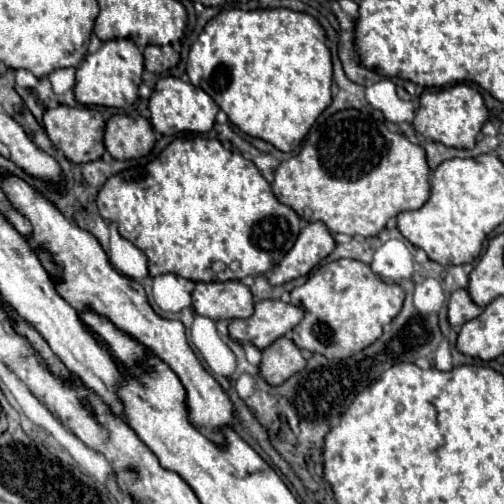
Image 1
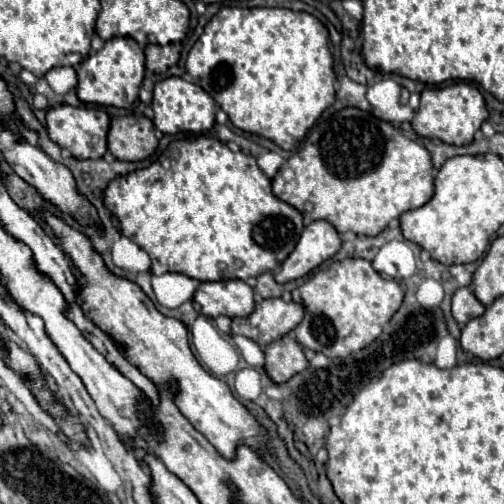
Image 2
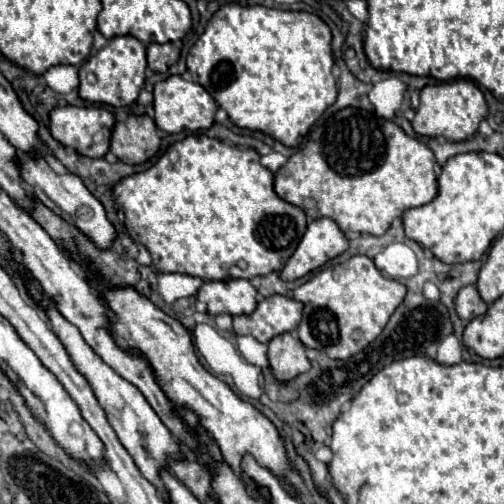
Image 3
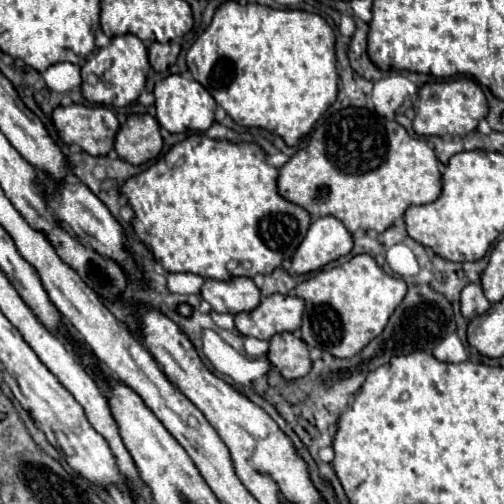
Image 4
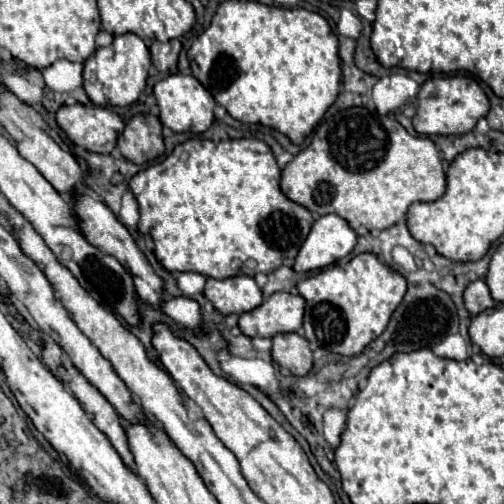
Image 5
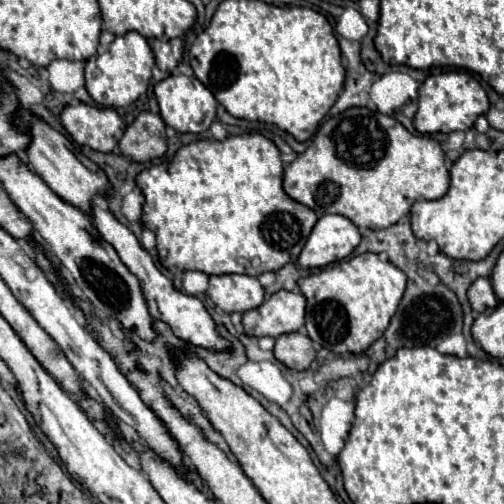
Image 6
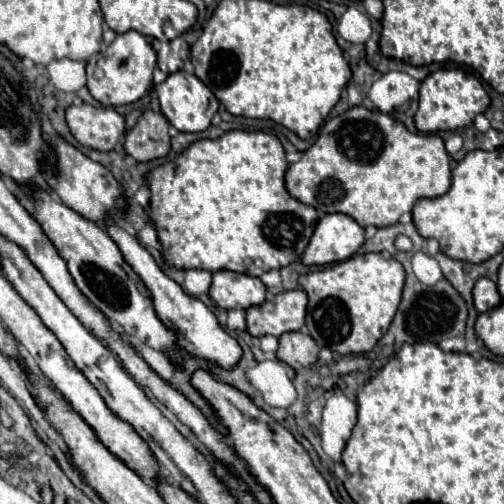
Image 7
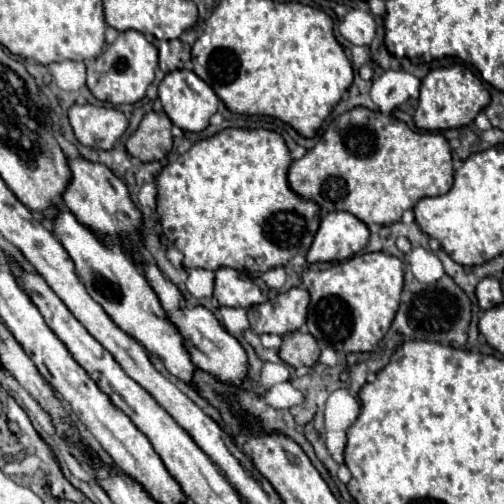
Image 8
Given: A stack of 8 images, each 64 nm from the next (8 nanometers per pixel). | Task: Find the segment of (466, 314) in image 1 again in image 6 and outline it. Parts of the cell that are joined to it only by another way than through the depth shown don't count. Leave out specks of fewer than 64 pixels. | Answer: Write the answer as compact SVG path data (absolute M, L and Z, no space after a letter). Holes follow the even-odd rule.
M478 278L472 282L472 286L468 288L468 302L474 312L484 312L498 306L496 294L492 292L492 284L488 278Z

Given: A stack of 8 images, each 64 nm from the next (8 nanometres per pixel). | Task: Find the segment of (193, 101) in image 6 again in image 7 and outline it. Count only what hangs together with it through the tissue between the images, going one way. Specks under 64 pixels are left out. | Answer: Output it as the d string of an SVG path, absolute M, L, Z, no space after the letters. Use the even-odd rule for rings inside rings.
M174 72L170 74L162 84L156 86L158 100L162 114L166 120L180 132L202 132L212 124L212 116L218 112L218 100L214 94L196 78L196 76L186 76L184 72Z

